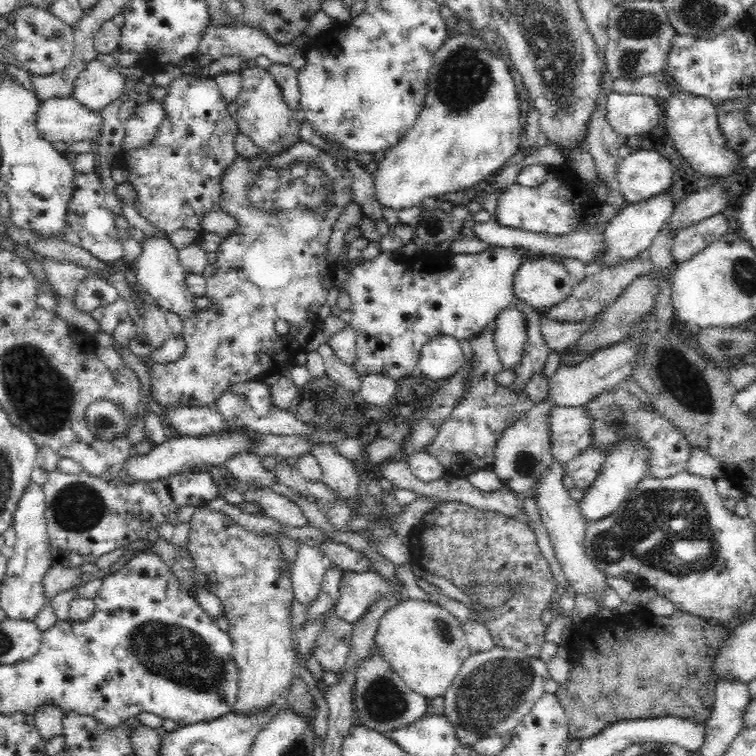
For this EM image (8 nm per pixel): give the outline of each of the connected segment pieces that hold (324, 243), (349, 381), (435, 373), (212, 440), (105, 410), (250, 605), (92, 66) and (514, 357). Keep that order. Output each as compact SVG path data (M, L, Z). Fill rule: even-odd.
M300 138L300 141L295 142L290 149L281 152L279 155L272 155L272 153L262 153L251 161L242 159L238 156L235 161L223 172L222 178L222 210L226 211L232 218L239 220L239 231L236 235L224 237L222 242L217 246L215 251L215 263L209 264L206 271L203 272L206 279L206 297L211 299L212 304L216 304L206 310L200 310L191 319L186 319L183 322L183 329L181 335L185 342L185 351L182 358L179 358L173 363L158 364L151 360L144 361L148 372L150 372L150 390L152 396L158 406L162 407L162 411L168 412L168 408L187 408L200 407L216 402L221 398L221 395L226 393L230 386L246 383L249 381L263 380L270 374L278 374L282 370L284 362L292 361L292 358L299 352L305 352L309 349L309 340L312 333L316 329L316 322L318 322L318 310L320 306L326 304L326 296L334 286L334 278L336 267L332 268L328 265L326 256L328 251L328 240L332 234L332 227L343 212L343 209L351 202L353 202L351 185L353 184L352 174L346 166L338 168L335 161L330 157L328 152L308 143ZM276 320L286 320L290 324L288 333L278 335L274 324Z
M324 341L316 350L321 354L326 368L326 375L345 390L360 395L361 377L350 365L344 364L332 351L329 341Z
M438 334L423 344L416 372L428 379L445 381L454 377L464 365L459 340L446 334Z
M245 432L223 433L219 435L204 435L203 437L177 437L166 440L163 444L155 445L146 456L135 455L126 463L125 471L131 480L146 481L168 478L192 467L209 468L224 465L232 456L239 453L251 453Z
M100 400L87 407L85 424L88 431L102 442L128 439L129 429L134 426L134 420L140 418L138 412L128 415L122 407L110 400Z
M207 504L196 508L189 522L190 533L186 550L190 553L206 589L220 599L223 614L229 622L227 633L233 642L232 654L238 665L239 674L239 689L233 711L248 714L252 710L268 708L280 698L280 694L285 694L295 675L296 661L290 633L292 632L290 608L295 595L291 583L293 562L286 562L282 558L278 537L250 531L236 523L236 520L229 515L210 509Z
M92 59L78 75L71 96L88 110L101 112L122 96L124 84L127 84L126 77L116 68Z
M513 304L500 310L493 321L493 341L503 368L514 371L520 362L527 339L526 317Z

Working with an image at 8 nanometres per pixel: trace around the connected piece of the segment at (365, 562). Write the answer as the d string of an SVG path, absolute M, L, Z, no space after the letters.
M326 541L320 544L320 551L326 561L351 573L365 573L373 570L372 562L364 554L356 552L354 548L350 548L344 543Z

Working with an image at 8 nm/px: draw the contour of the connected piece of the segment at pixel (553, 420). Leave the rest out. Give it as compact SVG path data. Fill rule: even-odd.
M557 407L550 416L550 443L553 458L562 464L594 447L594 417L584 407Z

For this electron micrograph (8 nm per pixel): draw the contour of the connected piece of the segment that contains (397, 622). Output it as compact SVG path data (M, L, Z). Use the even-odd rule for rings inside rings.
M408 598L389 608L380 619L375 634L375 648L377 648L382 659L390 663L390 667L408 687L428 700L436 698L436 696L443 696L456 678L464 660L471 655L466 635L462 630L462 624L450 611L439 605L435 599L423 601Z

